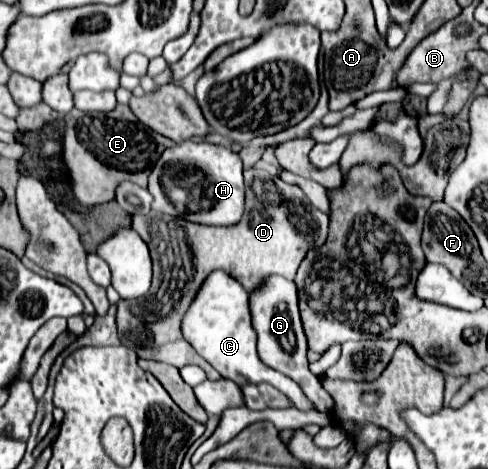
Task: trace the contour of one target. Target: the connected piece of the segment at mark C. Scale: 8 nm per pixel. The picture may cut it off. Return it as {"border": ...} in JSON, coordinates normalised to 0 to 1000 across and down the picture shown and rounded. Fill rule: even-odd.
{"border":[[[439,578],[426,591],[426,603],[410,616],[410,629],[402,633],[402,646],[393,646],[385,672],[377,676],[377,719],[393,740],[459,804],[480,812],[484,821],[500,817],[553,817],[574,838],[582,838],[594,859],[615,876],[639,876],[643,864],[631,855],[623,834],[602,817],[594,804],[586,804],[574,791],[561,791],[533,774],[525,757],[525,706],[516,697],[516,672],[512,672],[512,633],[484,603],[475,591],[459,586],[459,578]]]}

